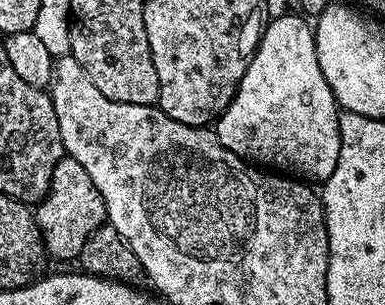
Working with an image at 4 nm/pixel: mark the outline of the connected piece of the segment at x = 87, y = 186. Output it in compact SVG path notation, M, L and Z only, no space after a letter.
M64 154L55 164L51 175L51 189L34 209L39 233L43 235L43 246L48 257L55 260L78 261L81 246L89 242L95 231L103 227L107 219L107 203L101 198L93 178L85 174L85 166L77 158Z

